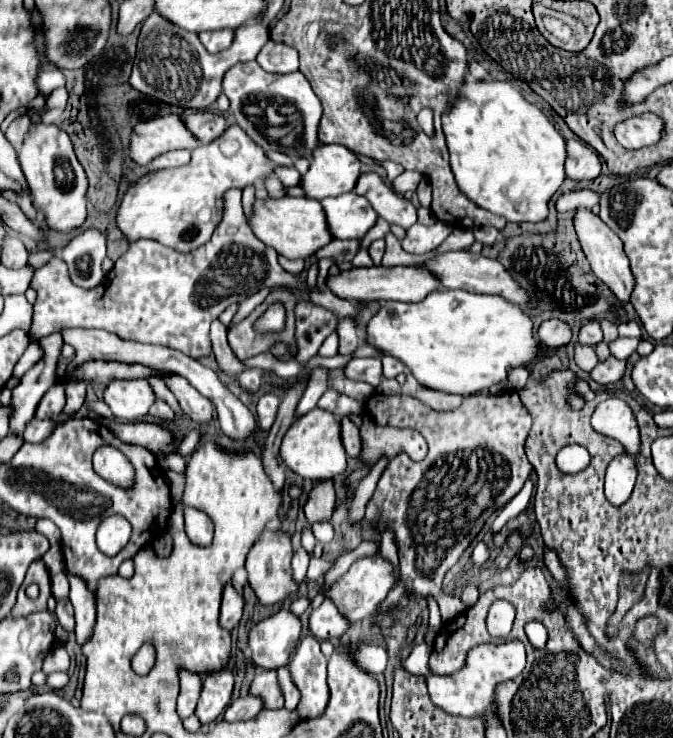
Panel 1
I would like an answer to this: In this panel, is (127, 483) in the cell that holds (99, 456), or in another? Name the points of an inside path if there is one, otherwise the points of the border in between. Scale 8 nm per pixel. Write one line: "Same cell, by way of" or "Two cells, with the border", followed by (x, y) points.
Same cell, by way of (102, 469)

